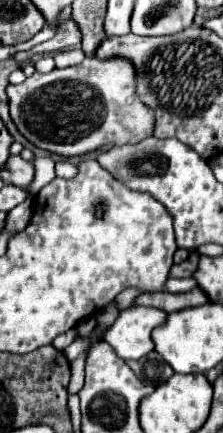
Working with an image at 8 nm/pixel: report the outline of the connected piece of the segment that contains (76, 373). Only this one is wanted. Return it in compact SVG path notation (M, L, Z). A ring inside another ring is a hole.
M80 356L78 360L70 362L70 368L72 368L72 378L70 378L70 386L68 386L68 392L78 392L84 384L84 360L86 356Z

